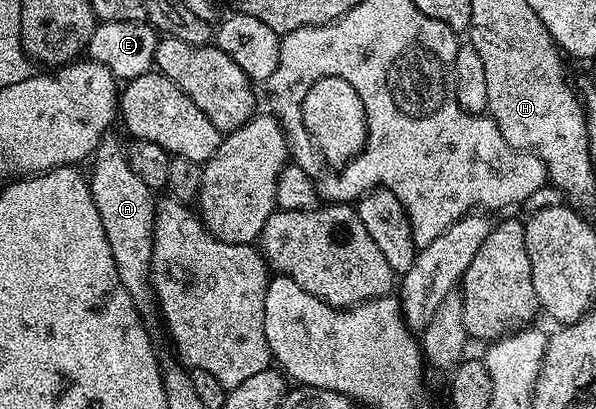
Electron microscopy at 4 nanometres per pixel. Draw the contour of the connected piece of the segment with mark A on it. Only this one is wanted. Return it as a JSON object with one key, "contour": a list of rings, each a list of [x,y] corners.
{"contour":[[[114,131],[107,132],[103,136],[102,142],[92,154],[94,161],[94,174],[89,174],[88,180],[92,199],[96,203],[96,211],[100,211],[100,223],[104,223],[104,235],[108,239],[108,247],[112,247],[112,259],[116,259],[116,271],[118,277],[122,280],[122,286],[128,291],[128,295],[134,301],[134,306],[139,314],[155,312],[156,297],[152,292],[150,284],[150,260],[154,250],[154,206],[156,204],[155,194],[136,175],[136,171],[130,166],[127,146],[122,145],[120,138],[114,134]]]}

